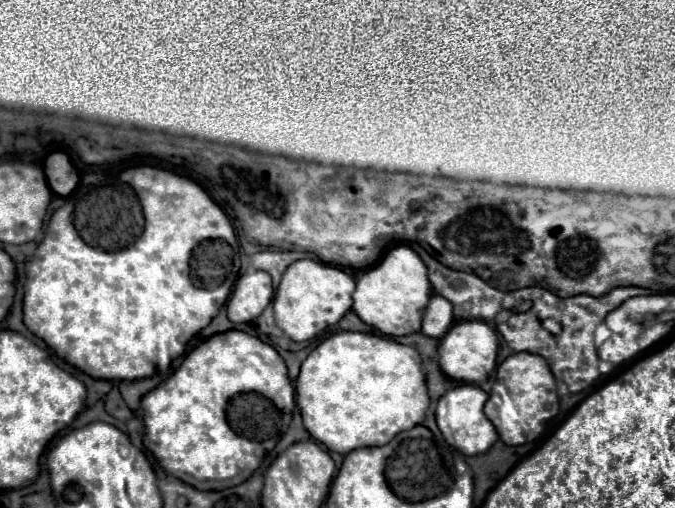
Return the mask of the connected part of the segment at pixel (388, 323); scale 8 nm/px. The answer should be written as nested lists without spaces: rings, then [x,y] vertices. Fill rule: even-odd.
[[[409,246],[391,248],[383,260],[361,274],[353,292],[353,312],[385,336],[407,336],[421,330],[423,312],[431,300],[427,266]]]

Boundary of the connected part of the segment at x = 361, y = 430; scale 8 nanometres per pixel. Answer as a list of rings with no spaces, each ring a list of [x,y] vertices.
[[[337,332],[323,340],[301,364],[301,374],[294,381],[296,403],[309,434],[325,444],[331,452],[349,454],[357,448],[385,446],[397,432],[409,430],[423,422],[429,406],[421,356],[415,348],[395,340],[363,332]]]

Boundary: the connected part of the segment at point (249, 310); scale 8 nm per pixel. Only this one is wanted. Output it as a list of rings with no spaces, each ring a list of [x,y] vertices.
[[[249,270],[237,280],[231,292],[231,298],[227,302],[227,316],[235,324],[251,322],[267,308],[271,298],[271,276],[261,270]]]

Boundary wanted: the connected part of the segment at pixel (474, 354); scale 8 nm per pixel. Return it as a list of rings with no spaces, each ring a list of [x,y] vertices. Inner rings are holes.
[[[463,320],[463,322],[453,324],[449,332],[441,338],[439,364],[447,376],[477,384],[493,372],[497,364],[497,348],[499,348],[497,334],[489,324],[485,324],[483,320]]]

